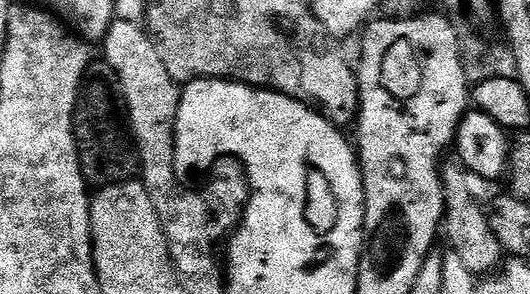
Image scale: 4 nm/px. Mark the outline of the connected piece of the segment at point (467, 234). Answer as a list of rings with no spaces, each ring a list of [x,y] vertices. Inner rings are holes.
[[[445,162],[441,166],[440,180],[444,186],[444,218],[442,220],[443,234],[448,234],[447,246],[462,257],[462,262],[470,273],[477,277],[488,277],[501,266],[506,252],[500,246],[498,237],[488,220],[488,211],[470,194],[470,188],[466,185],[466,177],[469,172],[465,171],[457,162]]]

